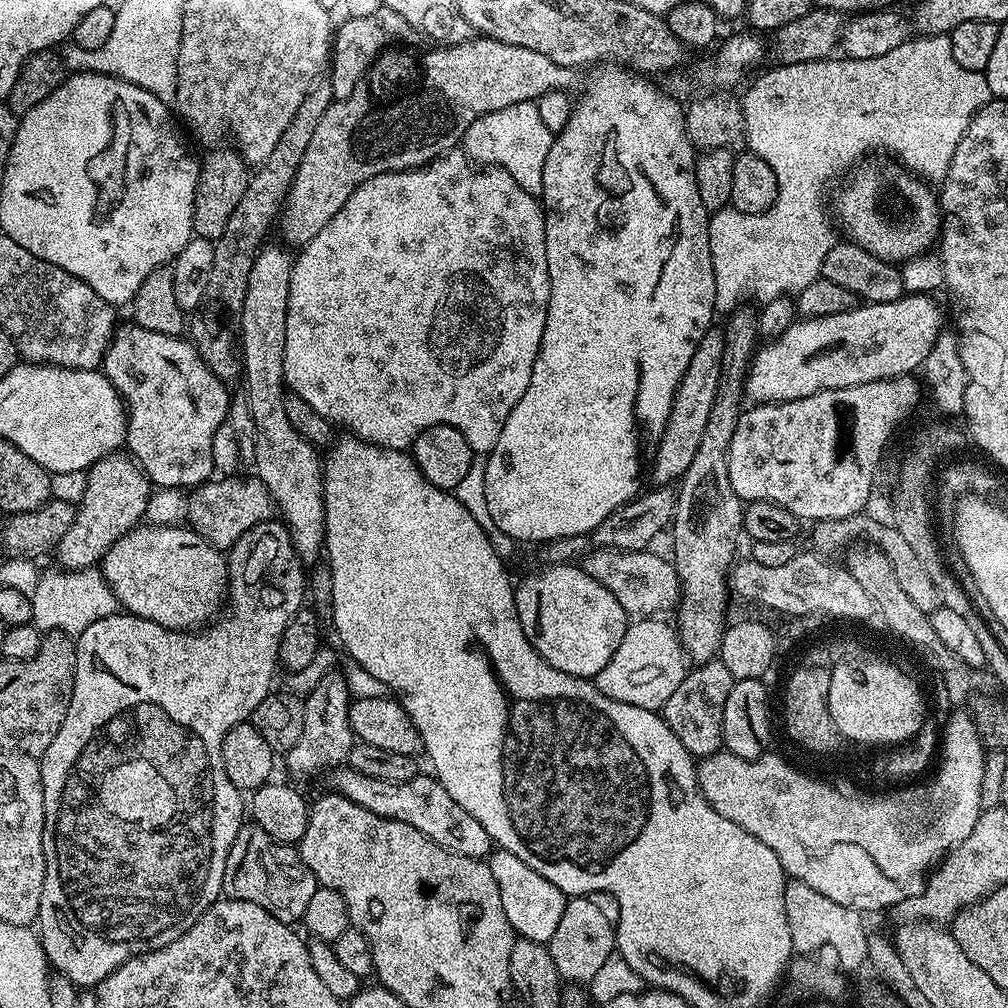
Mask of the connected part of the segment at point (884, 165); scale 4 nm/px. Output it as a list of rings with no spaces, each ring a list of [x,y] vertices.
[[[868,158],[863,161],[855,169],[854,175],[856,177],[853,178],[852,181],[849,182],[849,184],[844,184],[840,188],[840,193],[836,196],[836,208],[834,204],[834,212],[836,215],[836,212],[838,215],[840,215],[840,224],[839,227],[842,229],[844,227],[844,232],[849,241],[853,244],[857,244],[858,246],[862,246],[865,248],[867,252],[870,254],[874,254],[878,258],[882,258],[883,260],[887,260],[889,262],[907,262],[912,259],[913,256],[919,256],[921,254],[927,253],[929,251],[928,248],[937,243],[938,237],[941,235],[942,232],[942,209],[940,206],[940,202],[937,196],[937,193],[934,191],[931,192],[929,185],[925,183],[925,181],[921,180],[919,176],[911,173],[908,171],[907,168],[904,167],[903,164],[897,162],[895,159],[892,158]]]

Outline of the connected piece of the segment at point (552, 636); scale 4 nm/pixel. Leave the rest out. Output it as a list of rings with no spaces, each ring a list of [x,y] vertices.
[[[572,562],[549,563],[547,567],[530,573],[521,584],[519,581],[515,585],[516,609],[522,622],[522,630],[526,638],[530,638],[530,646],[534,646],[534,650],[538,650],[538,654],[542,654],[542,658],[546,658],[550,666],[571,676],[595,678],[602,666],[606,666],[606,662],[614,658],[614,650],[618,650],[622,643],[622,634],[626,634],[630,623],[629,614],[622,602],[618,602],[618,598],[614,598],[614,594],[610,594],[610,590],[606,590],[602,582],[590,578],[583,567]]]

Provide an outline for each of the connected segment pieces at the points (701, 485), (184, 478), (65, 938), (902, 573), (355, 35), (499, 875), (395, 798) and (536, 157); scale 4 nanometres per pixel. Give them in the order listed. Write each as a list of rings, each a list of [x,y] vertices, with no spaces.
[[[741,306],[727,317],[728,326],[727,328],[725,326],[722,332],[724,337],[722,374],[718,378],[718,394],[714,398],[714,410],[710,410],[710,419],[706,422],[706,431],[702,433],[698,454],[694,454],[694,462],[690,462],[690,470],[686,470],[686,474],[678,481],[676,513],[672,515],[670,525],[670,533],[672,532],[670,556],[676,566],[682,593],[682,599],[678,605],[678,613],[680,612],[678,631],[684,652],[693,665],[717,659],[726,627],[724,607],[728,604],[728,596],[730,597],[730,569],[738,556],[736,539],[741,539],[744,527],[744,504],[740,496],[734,494],[734,488],[730,486],[728,477],[728,447],[730,438],[734,434],[734,426],[738,426],[742,405],[746,400],[744,380],[748,377],[748,365],[758,347],[756,335],[759,334],[760,328],[762,329],[757,313],[755,316],[748,308],[751,307]]]
[[[121,323],[113,332],[102,365],[105,378],[116,387],[126,405],[127,451],[157,489],[191,490],[213,475],[210,446],[214,446],[214,430],[227,421],[230,392],[224,389],[227,388],[225,381],[219,380],[210,366],[202,362],[198,350],[187,339],[154,334],[154,330],[127,323]]]
[[[271,519],[246,530],[246,534],[242,534],[242,538],[238,538],[238,542],[232,544],[226,559],[228,561],[226,600],[229,605],[232,603],[232,609],[228,613],[225,611],[215,622],[209,623],[199,634],[192,630],[173,632],[171,628],[163,628],[146,618],[138,618],[131,614],[113,614],[99,618],[87,626],[76,640],[76,681],[70,698],[70,710],[66,718],[62,718],[62,726],[58,726],[54,742],[46,746],[44,755],[38,760],[44,791],[46,862],[38,935],[49,965],[59,975],[68,978],[77,989],[95,989],[115,968],[122,966],[130,958],[158,950],[174,942],[174,938],[182,938],[182,934],[186,934],[186,930],[194,926],[194,922],[201,914],[213,902],[221,899],[226,860],[230,848],[234,846],[234,838],[240,825],[246,820],[245,797],[234,783],[230,782],[223,766],[223,739],[231,728],[247,721],[258,705],[273,691],[272,679],[275,678],[276,668],[278,669],[280,664],[282,634],[286,634],[286,626],[290,626],[294,614],[298,614],[306,604],[306,565],[294,550],[294,542],[283,523]]]
[[[865,514],[842,518],[841,520],[817,520],[811,525],[811,528],[813,544],[811,544],[811,547],[817,553],[832,558],[835,557],[835,552],[842,551],[841,553],[843,553],[853,542],[867,542],[869,545],[875,546],[884,552],[890,566],[894,570],[894,574],[898,576],[899,585],[902,586],[902,590],[906,590],[906,598],[910,598],[910,602],[914,602],[914,606],[918,606],[918,610],[930,614],[934,609],[941,607],[938,590],[935,589],[934,583],[931,582],[929,575],[926,574],[926,570],[918,562],[918,557],[914,554],[914,550],[910,548],[909,543],[903,540],[898,530],[879,525],[878,522],[874,522],[873,518]]]
[[[380,7],[374,10],[374,14],[367,18],[354,18],[348,16],[345,24],[335,29],[332,48],[330,51],[330,69],[327,71],[326,87],[331,92],[333,101],[345,100],[354,94],[358,82],[368,72],[368,67],[376,61],[381,52],[391,49],[406,33],[406,25],[399,14],[394,14],[394,10]]]
[[[496,850],[487,857],[490,874],[494,874],[494,882],[498,882],[498,894],[502,894],[502,910],[506,910],[506,918],[510,918],[510,926],[517,937],[533,940],[539,944],[548,944],[554,938],[554,930],[558,930],[558,922],[562,918],[562,910],[566,897],[554,882],[542,878],[538,870],[526,866],[522,858],[503,850]]]
[[[337,766],[330,772],[331,791],[370,810],[370,814],[406,822],[406,826],[414,826],[414,830],[426,834],[446,850],[475,860],[487,857],[493,851],[494,845],[490,834],[486,834],[486,826],[482,826],[482,822],[478,822],[474,814],[466,814],[466,810],[462,810],[462,806],[458,806],[458,802],[454,802],[454,798],[446,794],[435,775],[427,775],[418,774],[410,778],[410,782],[382,782],[382,778],[370,778],[353,768]]]
[[[515,104],[475,120],[466,130],[462,148],[469,161],[506,170],[510,178],[522,186],[522,190],[539,197],[542,193],[542,166],[546,166],[546,154],[550,154],[553,139],[553,129],[548,129],[543,114],[536,106]]]

